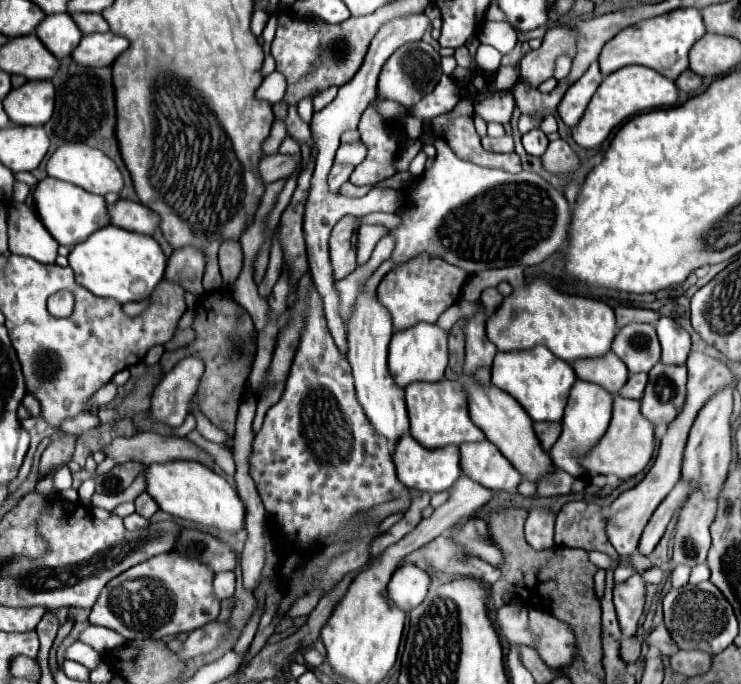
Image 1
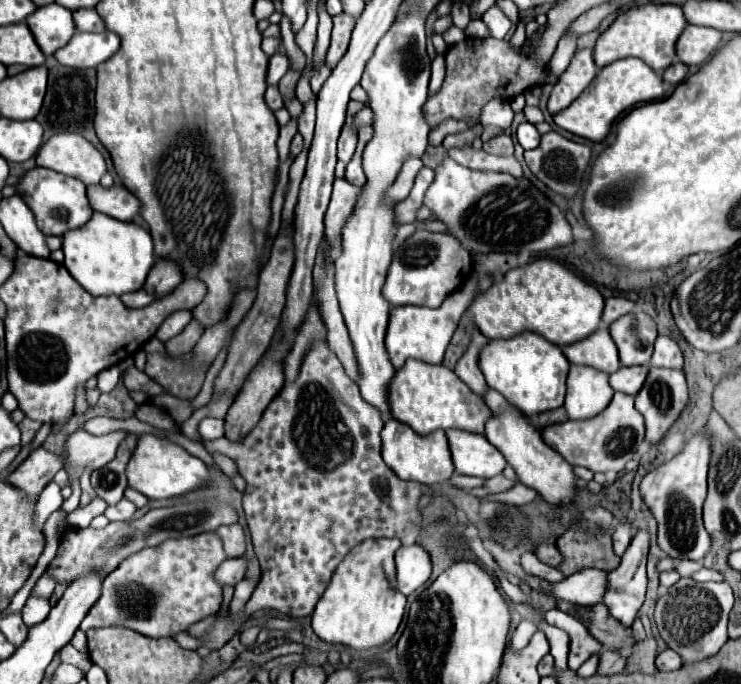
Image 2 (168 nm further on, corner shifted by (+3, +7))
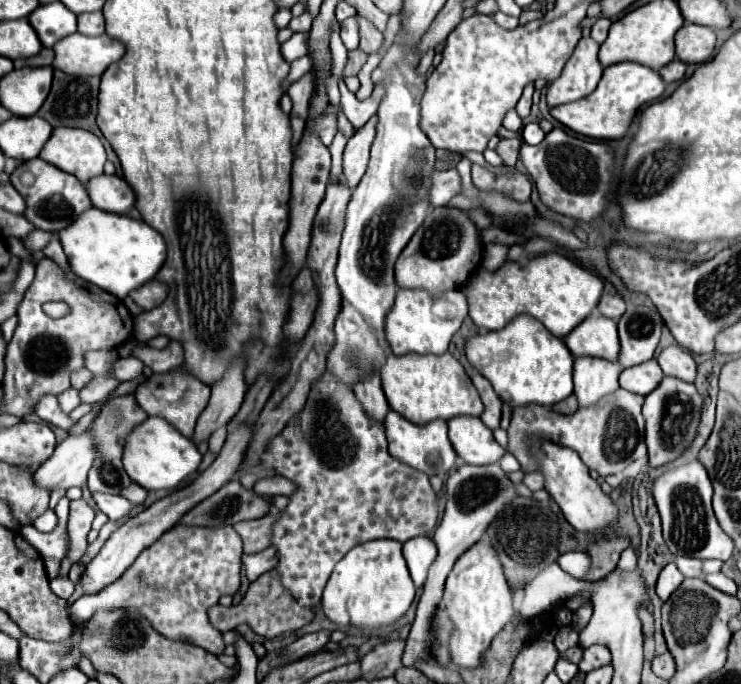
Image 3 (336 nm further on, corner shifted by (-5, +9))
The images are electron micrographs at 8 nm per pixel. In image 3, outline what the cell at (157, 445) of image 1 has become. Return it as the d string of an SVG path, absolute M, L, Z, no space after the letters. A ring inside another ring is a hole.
M91 432L67 436L61 444L57 444L51 458L37 468L35 482L49 490L53 488L67 490L71 486L81 488L97 456L99 456L97 438Z

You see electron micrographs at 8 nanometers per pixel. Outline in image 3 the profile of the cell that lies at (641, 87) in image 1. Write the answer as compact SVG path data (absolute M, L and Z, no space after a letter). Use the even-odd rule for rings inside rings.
M619 62L605 68L605 74L597 90L593 90L593 94L573 104L561 104L557 108L551 108L551 116L577 134L597 140L619 140L625 136L637 108L661 98L663 92L665 92L665 82L659 76L659 72L637 62Z

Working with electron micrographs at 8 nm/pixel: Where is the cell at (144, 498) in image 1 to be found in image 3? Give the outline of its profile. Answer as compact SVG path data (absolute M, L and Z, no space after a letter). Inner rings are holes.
M133 482L133 484L129 486L129 490L125 490L125 494L123 494L123 496L125 496L125 498L129 498L133 504L143 504L143 502L145 502L145 498L147 498L147 490Z

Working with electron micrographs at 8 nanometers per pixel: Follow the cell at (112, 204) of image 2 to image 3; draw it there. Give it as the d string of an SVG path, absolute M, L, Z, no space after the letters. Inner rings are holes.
M101 174L87 182L87 190L95 208L113 212L113 214L129 214L135 206L133 188L119 176Z

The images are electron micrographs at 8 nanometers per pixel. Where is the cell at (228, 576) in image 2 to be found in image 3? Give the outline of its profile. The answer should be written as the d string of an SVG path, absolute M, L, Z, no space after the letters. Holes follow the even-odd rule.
M267 548L267 550L257 552L257 554L243 554L241 560L243 560L249 582L253 582L257 576L273 570L277 564L277 556L275 556L273 548Z

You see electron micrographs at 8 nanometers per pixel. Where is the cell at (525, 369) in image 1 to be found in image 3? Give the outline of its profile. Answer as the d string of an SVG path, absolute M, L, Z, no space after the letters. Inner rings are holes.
M529 316L515 318L503 330L479 334L467 340L469 362L493 384L503 402L513 408L541 404L553 406L573 394L573 354L561 338L553 338L541 322Z

